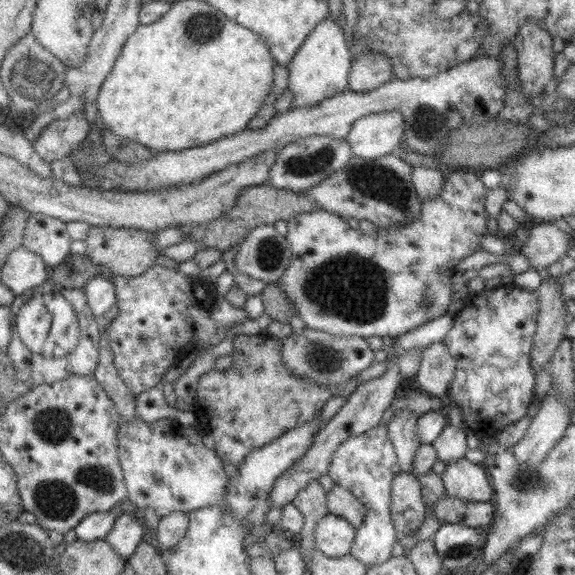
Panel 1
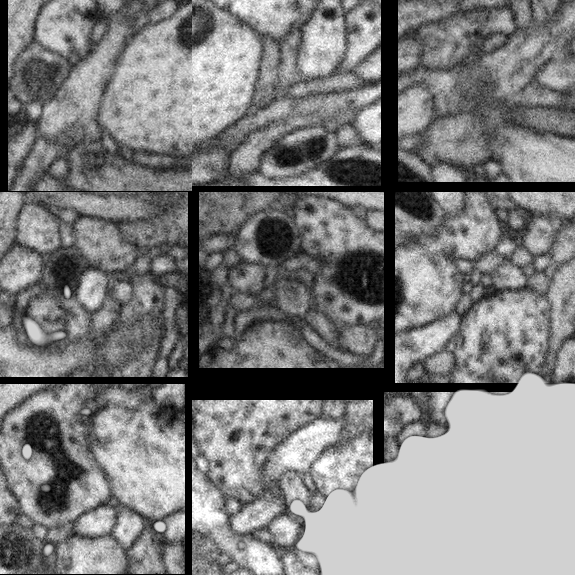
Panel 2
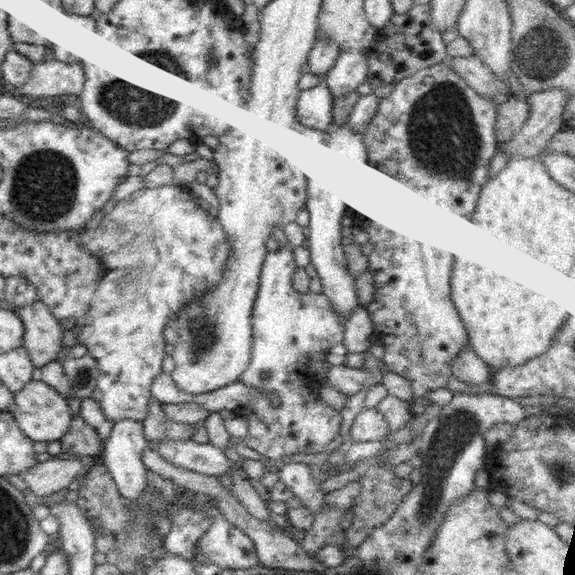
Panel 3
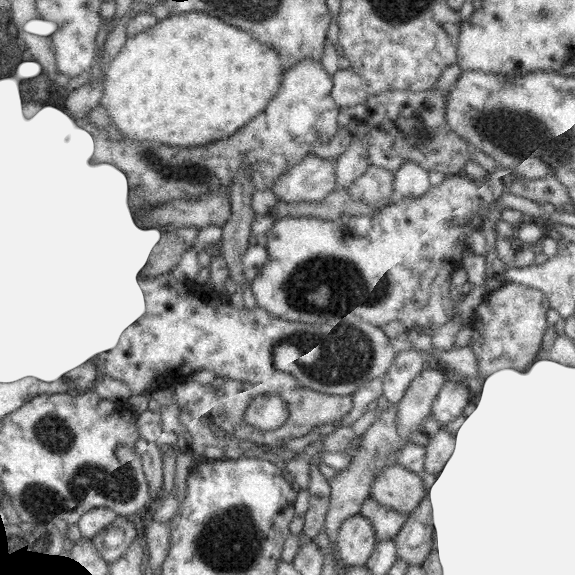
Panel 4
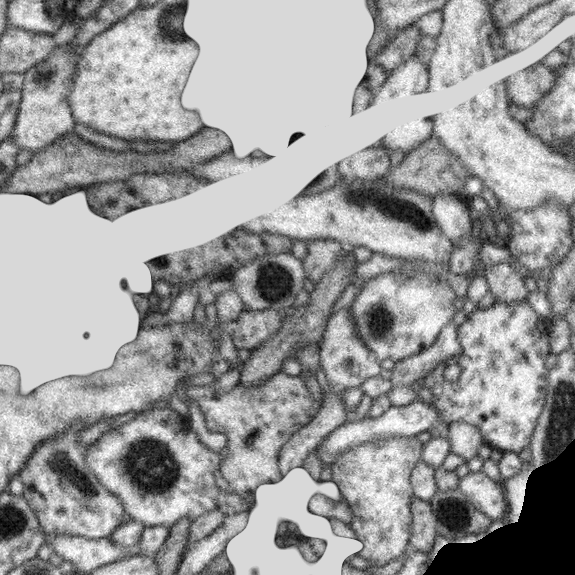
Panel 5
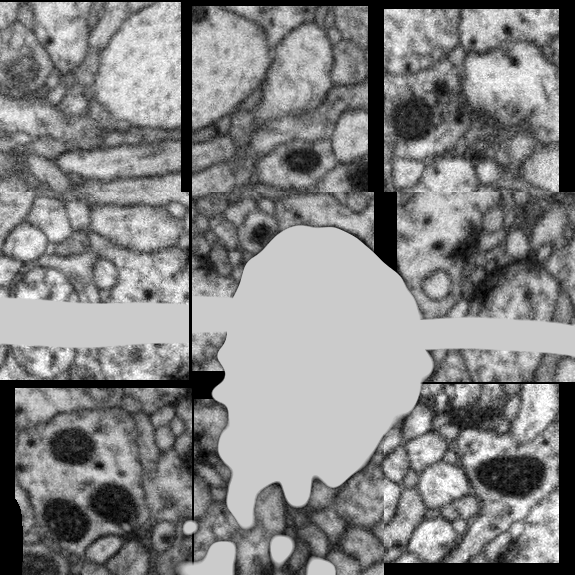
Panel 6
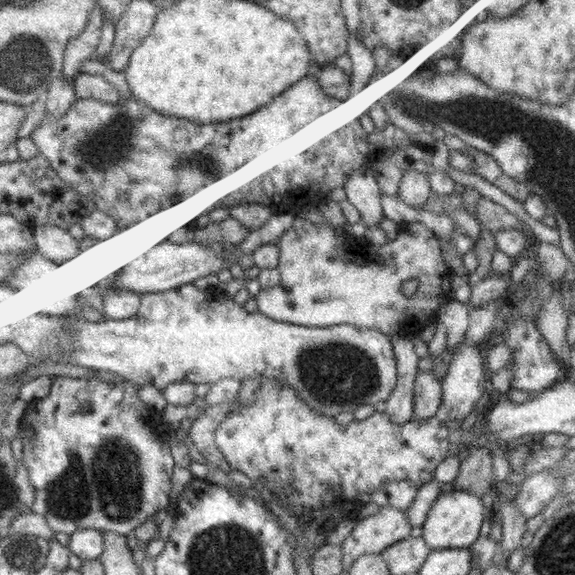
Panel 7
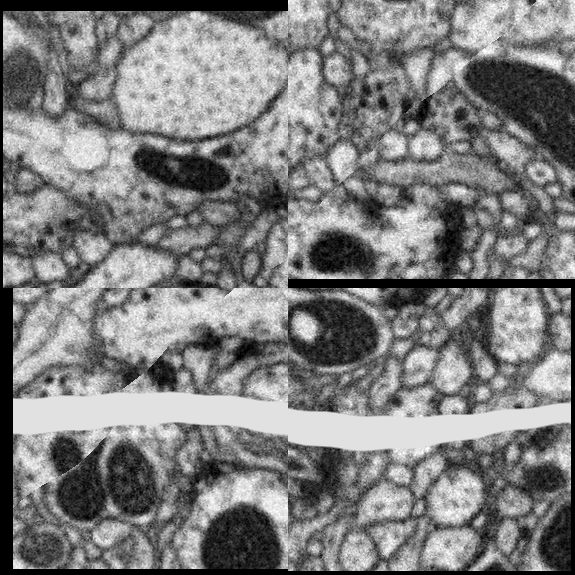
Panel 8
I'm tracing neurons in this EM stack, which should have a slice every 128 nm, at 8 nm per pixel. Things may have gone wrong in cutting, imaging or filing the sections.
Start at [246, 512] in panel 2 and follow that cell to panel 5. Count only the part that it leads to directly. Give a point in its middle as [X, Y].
[199, 556]

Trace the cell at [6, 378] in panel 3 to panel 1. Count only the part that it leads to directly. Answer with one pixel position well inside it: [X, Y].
[341, 503]

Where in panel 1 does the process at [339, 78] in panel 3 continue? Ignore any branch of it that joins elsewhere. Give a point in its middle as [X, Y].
[45, 235]

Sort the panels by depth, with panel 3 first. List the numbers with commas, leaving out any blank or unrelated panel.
3, 7, 8, 4, 6, 1, 2, 5

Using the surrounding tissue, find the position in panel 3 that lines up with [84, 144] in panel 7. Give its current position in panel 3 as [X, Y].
[453, 101]

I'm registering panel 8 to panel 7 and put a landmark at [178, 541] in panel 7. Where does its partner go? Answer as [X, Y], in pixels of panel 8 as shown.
[191, 525]

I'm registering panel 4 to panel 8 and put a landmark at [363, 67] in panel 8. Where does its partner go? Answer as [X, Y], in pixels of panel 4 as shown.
[366, 91]

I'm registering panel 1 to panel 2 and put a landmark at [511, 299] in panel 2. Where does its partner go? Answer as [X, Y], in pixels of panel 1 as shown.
[500, 300]

